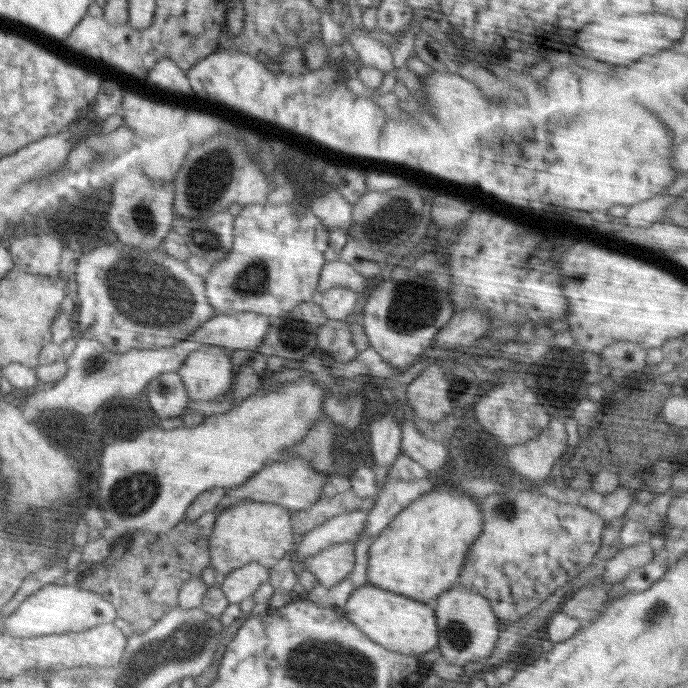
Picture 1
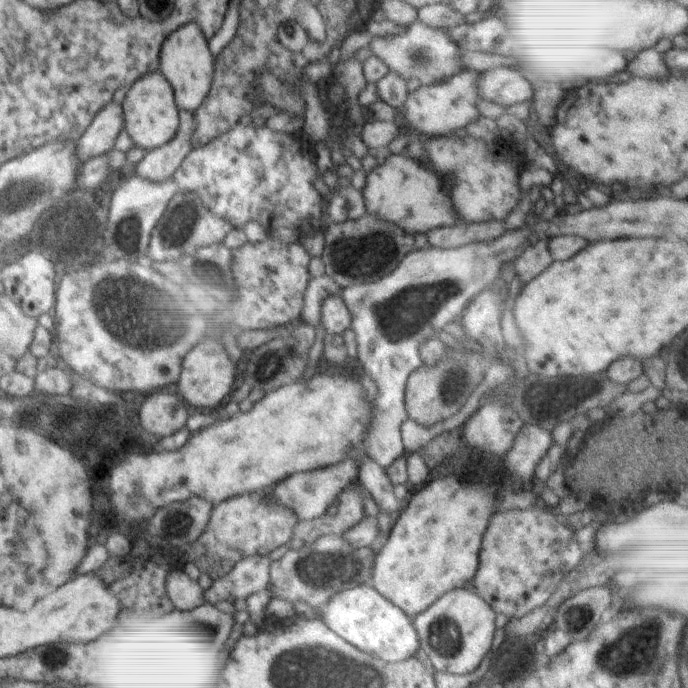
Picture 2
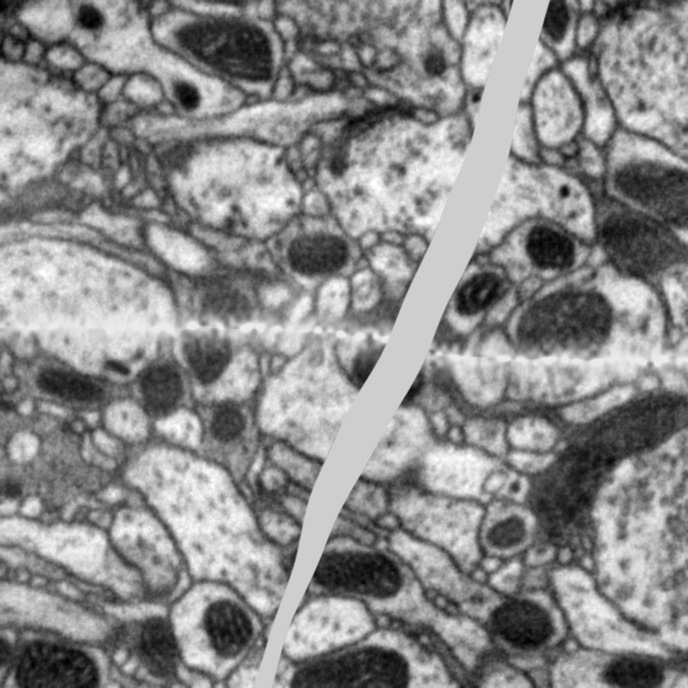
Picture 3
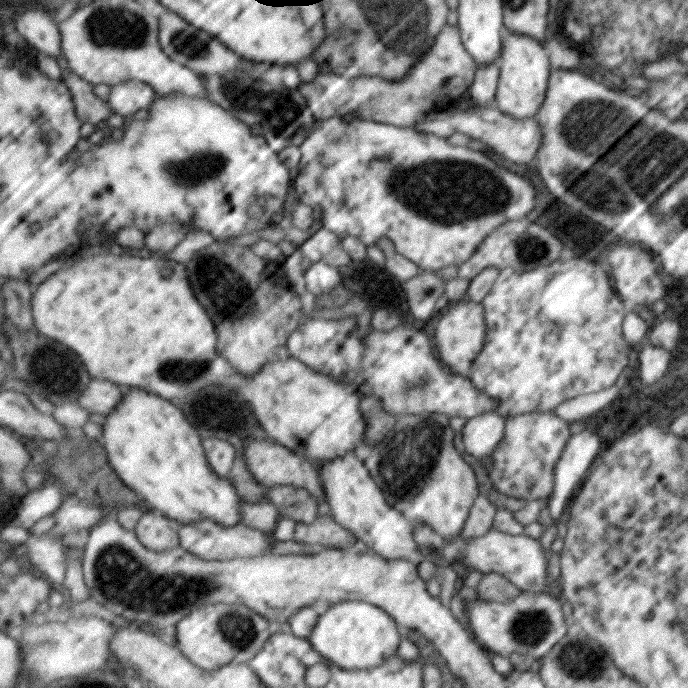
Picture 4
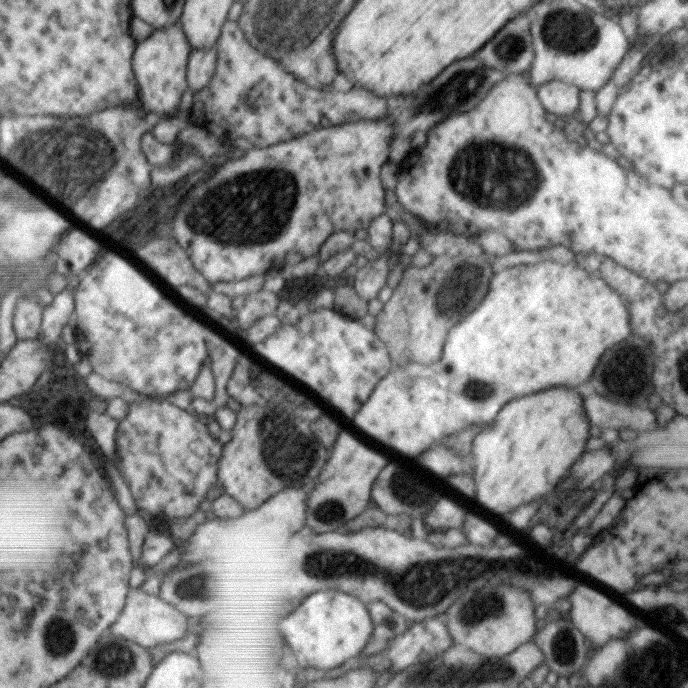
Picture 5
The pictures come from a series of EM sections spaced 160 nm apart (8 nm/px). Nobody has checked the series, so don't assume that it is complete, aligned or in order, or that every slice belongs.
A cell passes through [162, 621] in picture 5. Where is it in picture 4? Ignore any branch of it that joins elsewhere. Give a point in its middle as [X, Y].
[529, 625]

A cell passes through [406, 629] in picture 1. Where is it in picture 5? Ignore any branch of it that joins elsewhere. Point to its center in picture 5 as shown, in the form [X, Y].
[329, 628]

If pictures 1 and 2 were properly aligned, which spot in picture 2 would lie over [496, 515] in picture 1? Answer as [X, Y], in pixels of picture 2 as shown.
[484, 525]

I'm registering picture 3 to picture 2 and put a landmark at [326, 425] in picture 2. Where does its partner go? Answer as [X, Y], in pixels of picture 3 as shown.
[334, 418]

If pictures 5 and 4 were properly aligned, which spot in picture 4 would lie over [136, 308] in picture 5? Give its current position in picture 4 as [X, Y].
[563, 325]

